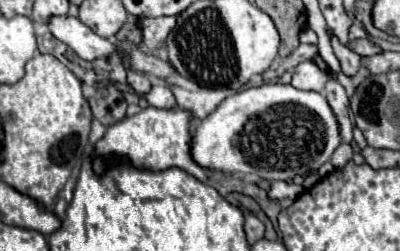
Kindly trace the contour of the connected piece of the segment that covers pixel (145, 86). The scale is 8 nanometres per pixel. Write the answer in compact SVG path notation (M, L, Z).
M129 70L127 82L133 86L133 90L135 90L139 96L147 94L147 92L151 90L151 86L153 86L151 80L149 80L149 76L145 76L145 74L141 74L141 72L135 72L135 70Z

